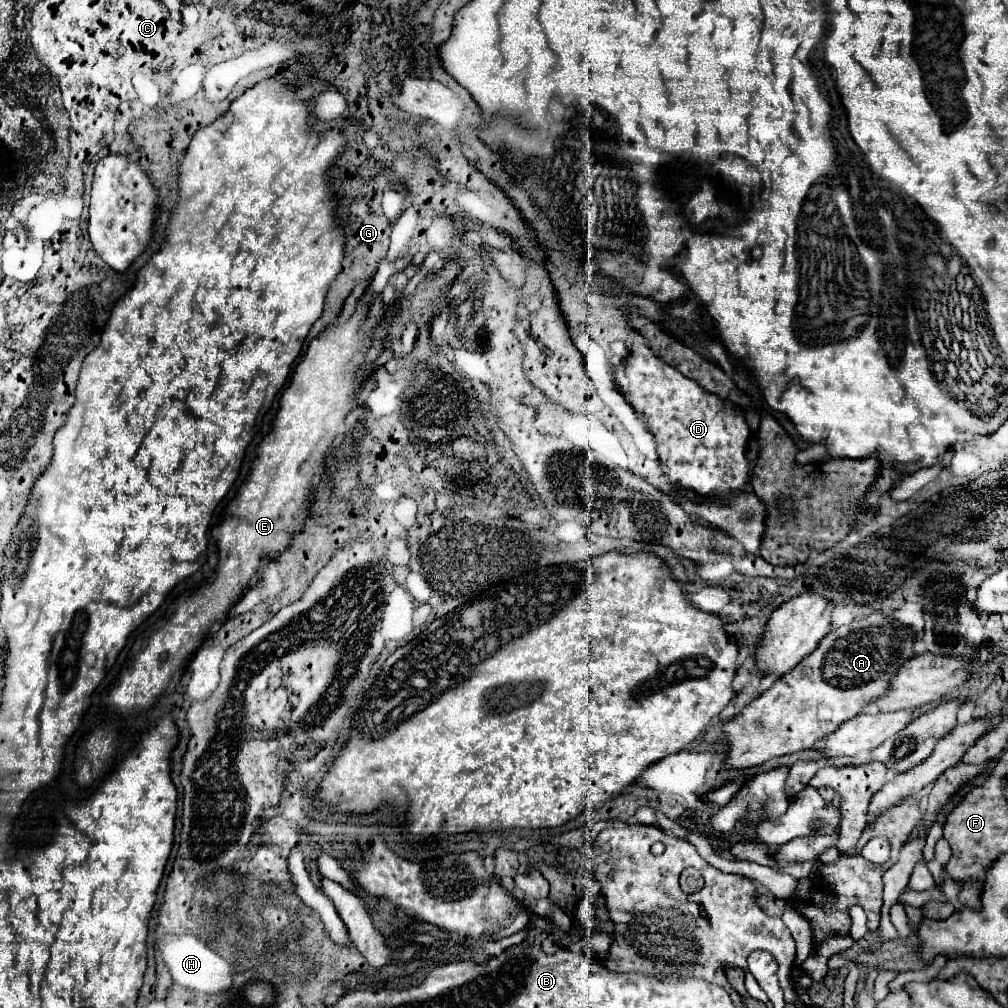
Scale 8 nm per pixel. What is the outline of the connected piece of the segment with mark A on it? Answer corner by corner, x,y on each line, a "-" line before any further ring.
881,610
827,634
815,652
725,724
723,730
731,744
725,766
747,768
773,756
813,748
889,690
889,680
897,674
897,668
915,656
915,642
917,636
909,626
887,618

